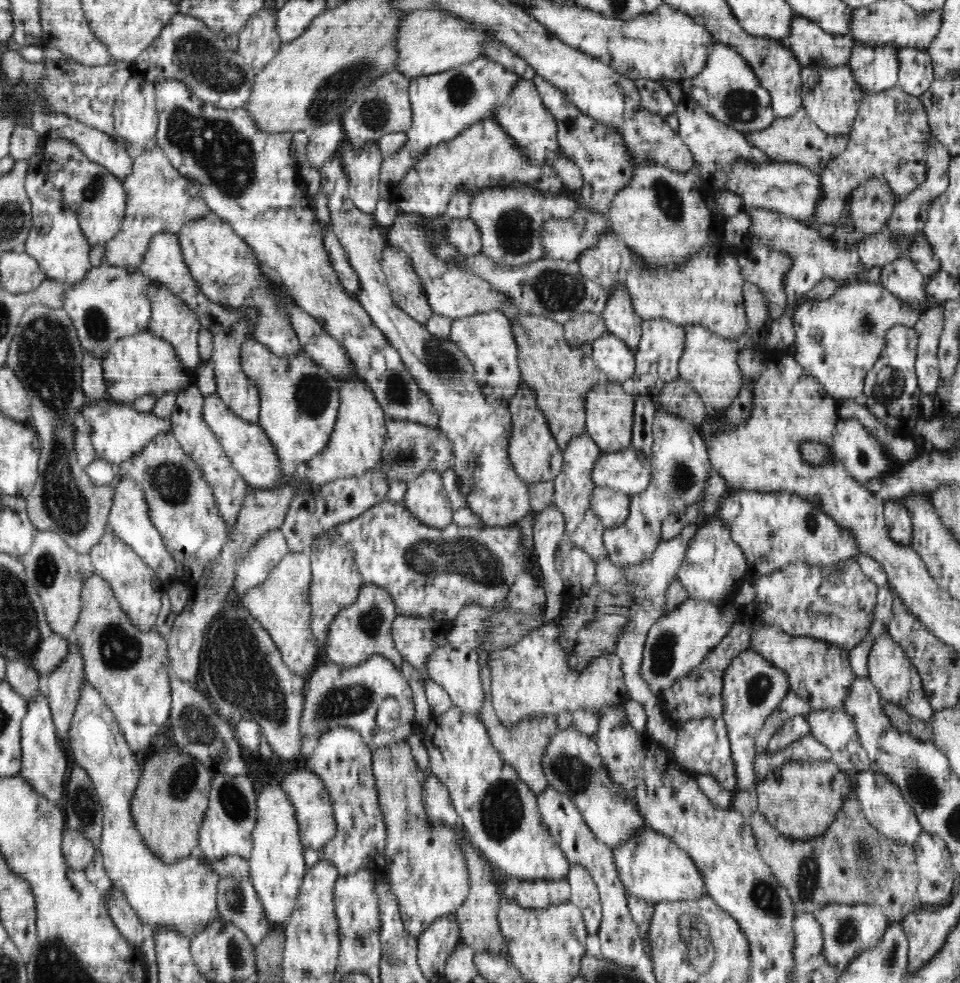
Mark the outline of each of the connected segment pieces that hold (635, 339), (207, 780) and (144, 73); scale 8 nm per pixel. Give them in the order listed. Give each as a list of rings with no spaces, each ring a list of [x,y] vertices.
[[[615,285],[614,290],[609,291],[607,306],[602,316],[607,332],[623,340],[624,344],[636,355],[643,320],[636,315],[630,294],[623,286]]]
[[[156,753],[141,765],[140,781],[130,800],[132,821],[146,845],[167,864],[182,862],[198,851],[198,831],[209,804],[214,774],[187,753]]]
[[[176,13],[164,26],[164,30],[156,40],[129,66],[131,74],[145,78],[154,83],[156,80],[179,80],[183,82],[200,100],[209,102],[212,106],[226,110],[242,109],[250,96],[255,71],[241,57],[239,51],[226,47],[224,39],[218,37],[204,22],[190,15]]]

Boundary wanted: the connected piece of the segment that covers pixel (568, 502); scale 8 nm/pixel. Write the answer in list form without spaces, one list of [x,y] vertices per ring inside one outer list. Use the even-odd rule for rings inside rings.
[[[588,433],[572,437],[563,450],[563,465],[560,474],[551,482],[554,490],[554,504],[564,514],[567,521],[564,536],[567,536],[572,544],[590,554],[596,561],[600,558],[606,558],[608,555],[602,538],[606,528],[594,515],[590,506],[591,490],[596,487],[591,483],[590,475],[595,467],[596,459],[600,455],[599,446]]]

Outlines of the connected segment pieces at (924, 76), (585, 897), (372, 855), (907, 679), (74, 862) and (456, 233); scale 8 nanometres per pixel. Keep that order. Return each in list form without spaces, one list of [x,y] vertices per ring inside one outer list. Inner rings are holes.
[[[905,46],[897,50],[899,60],[897,84],[908,94],[919,97],[927,91],[934,78],[932,57],[927,49]]]
[[[579,865],[569,867],[566,880],[571,886],[569,902],[582,911],[587,934],[594,936],[600,930],[600,922],[602,922],[601,898],[597,884],[593,881],[591,874]]]
[[[334,728],[322,734],[319,744],[307,759],[306,770],[316,774],[322,781],[330,795],[333,806],[333,815],[336,823],[335,835],[320,850],[321,860],[332,863],[340,875],[354,873],[360,868],[368,868],[376,871],[382,865],[384,846],[386,846],[387,823],[384,822],[382,811],[378,802],[378,791],[376,791],[376,779],[374,779],[372,768],[372,749],[368,747],[360,734],[350,728]]]
[[[884,632],[882,636],[876,638],[876,642],[868,654],[868,678],[879,690],[883,701],[902,707],[908,712],[908,715],[931,724],[936,710],[932,708],[922,688],[921,676],[917,673],[916,667],[912,666],[906,651],[897,642],[894,642],[889,632]]]
[[[66,828],[61,846],[68,867],[74,870],[84,871],[94,858],[94,846],[80,830]]]
[[[454,218],[448,222],[449,239],[463,256],[476,256],[482,251],[480,227],[470,218]]]

